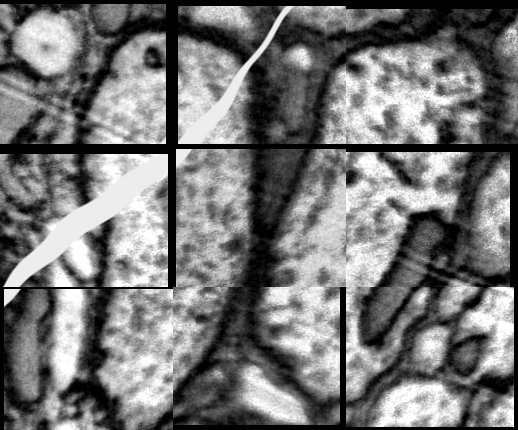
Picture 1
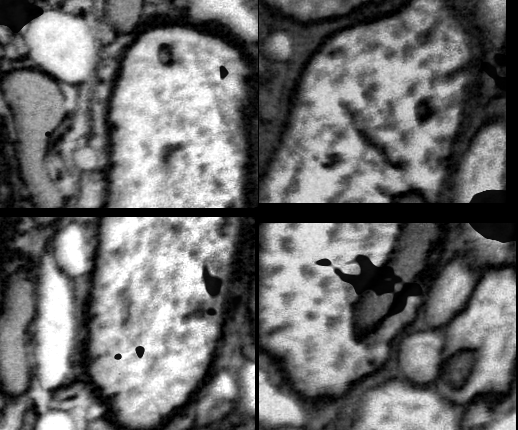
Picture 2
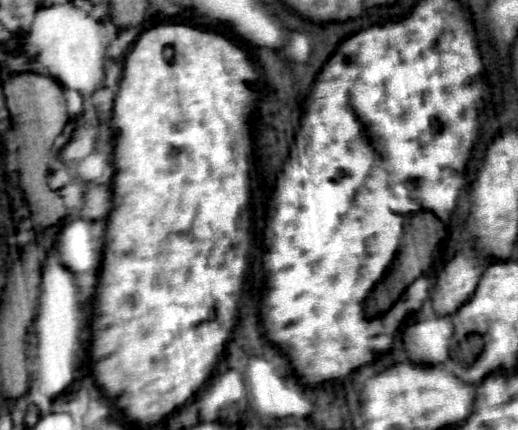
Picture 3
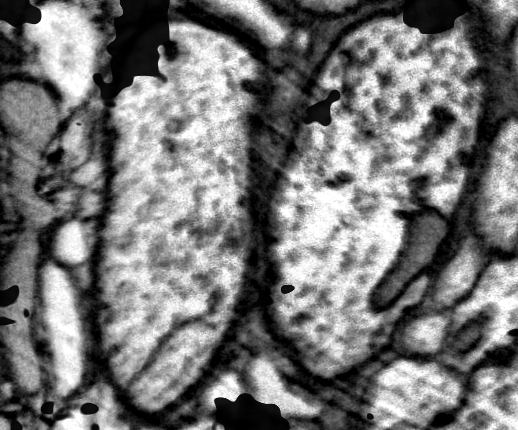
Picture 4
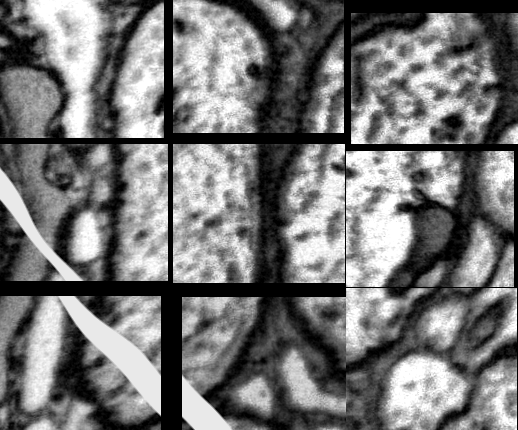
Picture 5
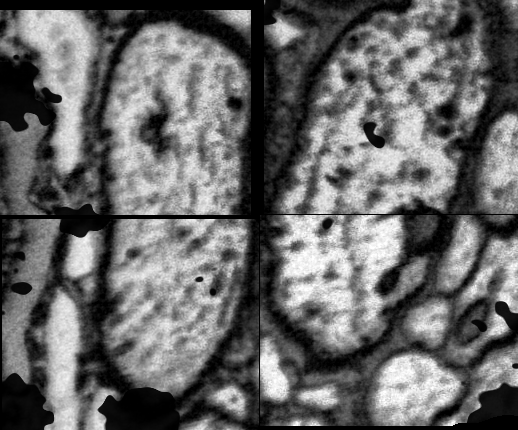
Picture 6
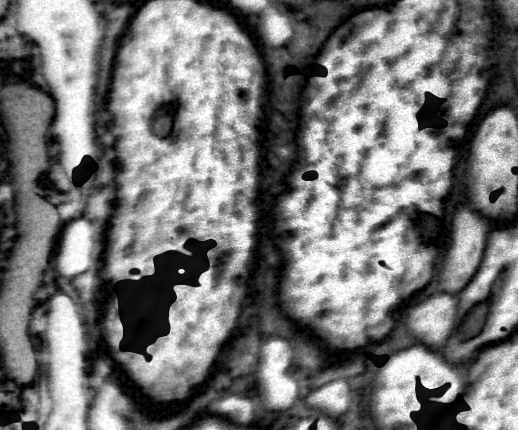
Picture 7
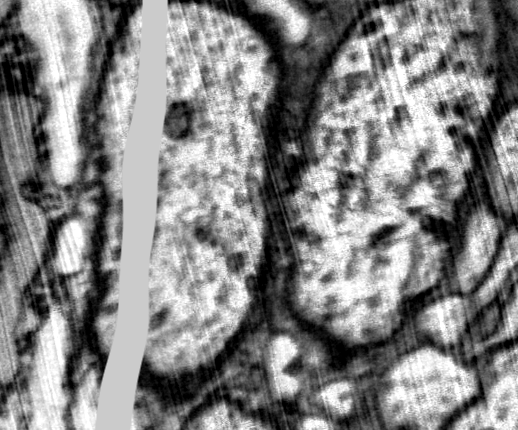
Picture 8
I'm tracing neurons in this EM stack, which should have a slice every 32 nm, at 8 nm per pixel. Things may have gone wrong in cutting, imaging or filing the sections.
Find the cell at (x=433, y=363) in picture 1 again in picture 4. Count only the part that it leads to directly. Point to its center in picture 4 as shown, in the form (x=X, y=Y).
(x=424, y=335)

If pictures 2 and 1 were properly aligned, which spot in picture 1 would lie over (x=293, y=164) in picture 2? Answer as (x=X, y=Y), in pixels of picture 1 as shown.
(x=320, y=179)

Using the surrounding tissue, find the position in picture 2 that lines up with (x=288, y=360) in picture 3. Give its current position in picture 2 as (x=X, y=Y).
(x=286, y=365)

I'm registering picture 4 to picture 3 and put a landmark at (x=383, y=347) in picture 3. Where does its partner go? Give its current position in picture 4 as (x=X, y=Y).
(x=385, y=346)

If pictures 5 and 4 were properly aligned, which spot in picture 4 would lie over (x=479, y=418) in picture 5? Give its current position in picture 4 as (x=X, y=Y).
(x=474, y=411)

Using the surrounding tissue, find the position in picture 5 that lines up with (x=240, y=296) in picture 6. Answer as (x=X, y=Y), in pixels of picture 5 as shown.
(x=254, y=274)

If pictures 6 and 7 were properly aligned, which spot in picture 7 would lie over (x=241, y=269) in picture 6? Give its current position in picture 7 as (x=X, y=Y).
(x=244, y=264)

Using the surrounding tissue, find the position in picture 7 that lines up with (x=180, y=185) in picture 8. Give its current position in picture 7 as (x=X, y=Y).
(x=164, y=189)

